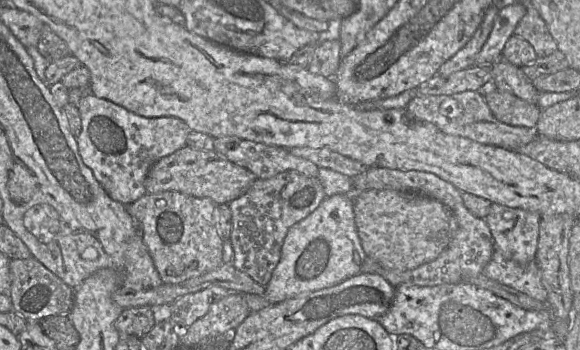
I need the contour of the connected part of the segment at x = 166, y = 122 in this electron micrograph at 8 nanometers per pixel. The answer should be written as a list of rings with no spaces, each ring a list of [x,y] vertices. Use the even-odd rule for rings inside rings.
[[[91,93],[76,107],[82,122],[81,132],[76,136],[82,161],[92,170],[108,196],[125,206],[147,194],[145,180],[158,160],[187,146],[191,129],[177,117],[143,117]]]

